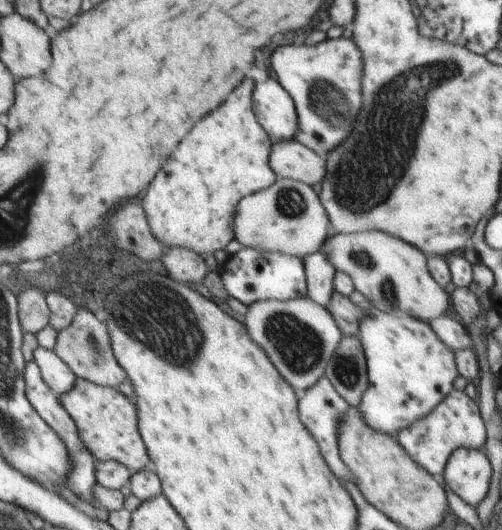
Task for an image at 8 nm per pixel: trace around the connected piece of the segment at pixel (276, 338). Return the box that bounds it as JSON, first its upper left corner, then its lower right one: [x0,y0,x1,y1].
[244,295,343,389]

